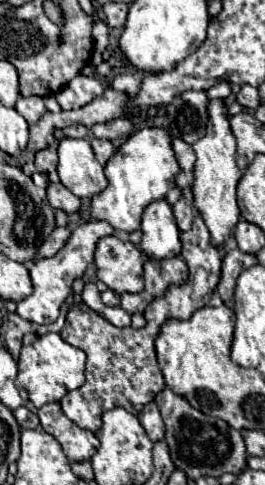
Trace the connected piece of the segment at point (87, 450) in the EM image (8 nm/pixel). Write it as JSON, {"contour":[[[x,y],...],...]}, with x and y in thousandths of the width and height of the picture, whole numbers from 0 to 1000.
{"contour":[[[181,831],[151,839],[143,860],[151,860],[158,885],[204,897],[234,913],[234,926],[249,930],[272,955],[309,955],[309,951],[347,946],[377,913],[362,893],[279,876],[226,843],[226,831]]]}

